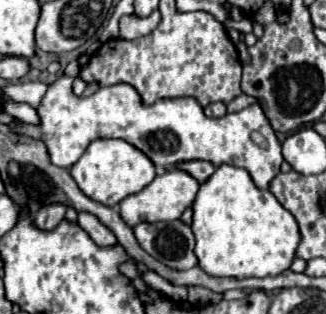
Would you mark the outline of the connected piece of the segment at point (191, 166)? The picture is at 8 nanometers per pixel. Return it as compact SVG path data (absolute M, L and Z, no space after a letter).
M193 160L193 162L183 162L179 164L181 170L189 172L193 178L197 178L201 184L209 180L209 176L215 172L215 166L211 162L201 162L201 160Z

